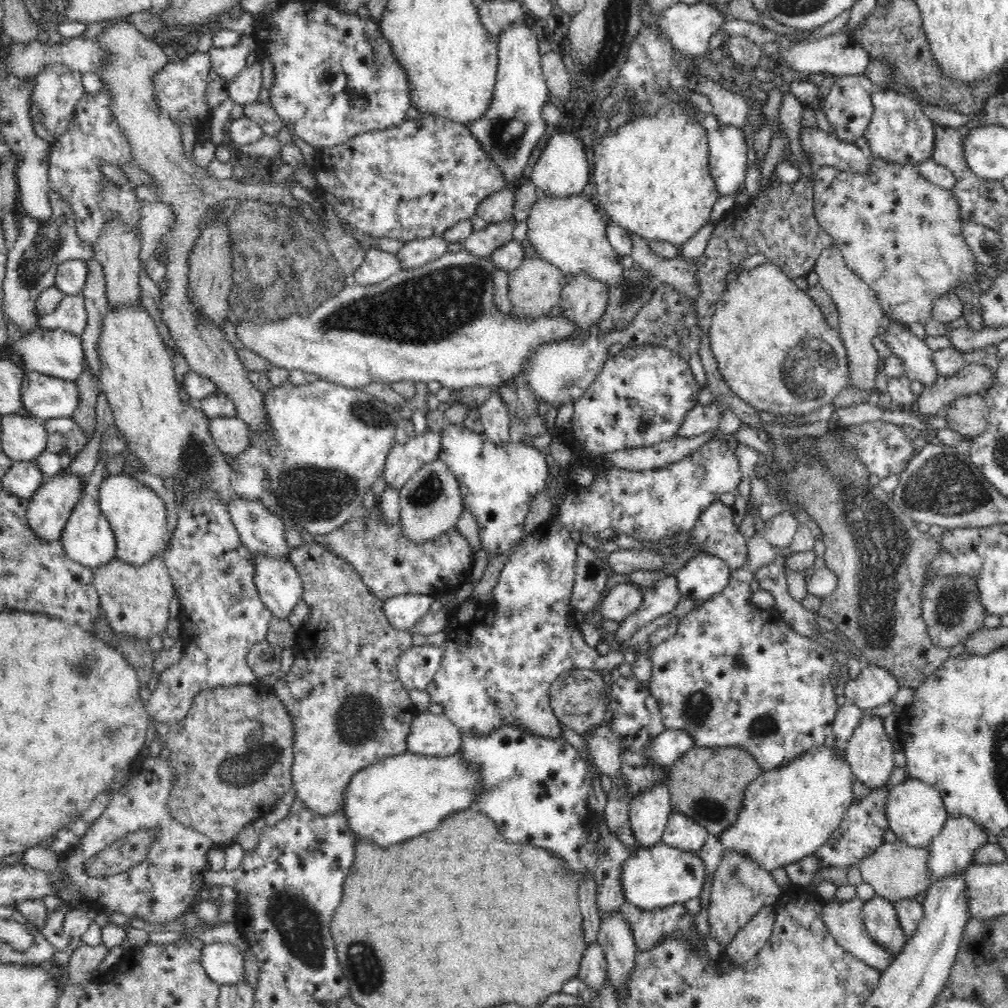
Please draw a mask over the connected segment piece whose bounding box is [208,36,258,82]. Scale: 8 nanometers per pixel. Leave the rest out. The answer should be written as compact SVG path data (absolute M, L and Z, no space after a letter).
M242 36L238 45L224 48L212 46L208 54L212 62L212 69L218 73L220 78L232 82L244 68L247 68L248 54L257 49L255 36Z

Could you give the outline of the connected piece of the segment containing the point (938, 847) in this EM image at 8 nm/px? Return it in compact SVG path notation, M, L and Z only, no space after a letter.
M967 816L948 817L943 829L927 847L927 869L931 884L972 865L973 852L987 843L987 832Z

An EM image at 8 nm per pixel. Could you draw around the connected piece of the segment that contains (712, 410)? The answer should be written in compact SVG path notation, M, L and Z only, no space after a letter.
M714 400L710 404L696 403L684 418L678 436L693 437L700 436L708 430L715 430L722 420L722 409L720 405L716 405Z

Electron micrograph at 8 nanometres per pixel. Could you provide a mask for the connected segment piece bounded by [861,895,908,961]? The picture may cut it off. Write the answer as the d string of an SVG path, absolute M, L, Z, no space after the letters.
M875 895L863 902L861 915L868 934L888 951L893 961L908 940L898 922L893 901Z

